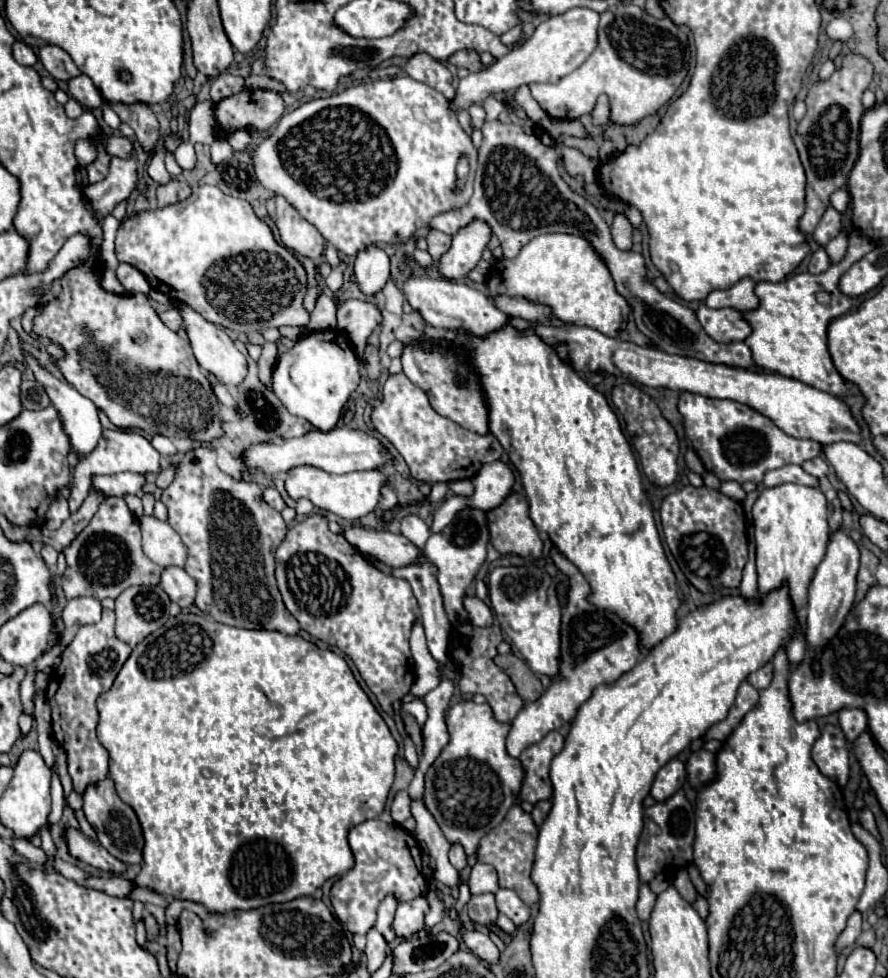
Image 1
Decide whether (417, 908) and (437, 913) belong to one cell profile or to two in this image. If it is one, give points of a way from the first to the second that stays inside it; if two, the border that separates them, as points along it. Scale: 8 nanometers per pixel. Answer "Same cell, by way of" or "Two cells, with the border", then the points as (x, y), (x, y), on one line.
Two cells, with the border (410, 939), (413, 934), (416, 934), (417, 932), (423, 929), (425, 917), (430, 912), (429, 899), (426, 895)

